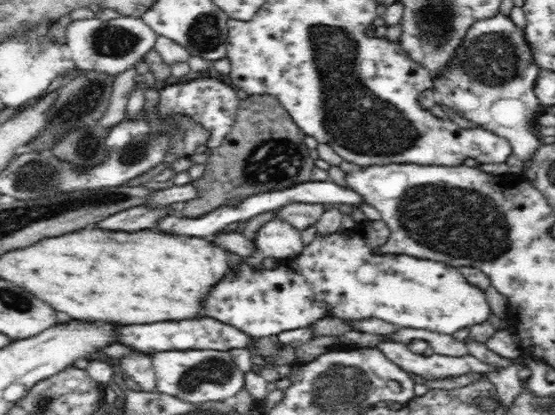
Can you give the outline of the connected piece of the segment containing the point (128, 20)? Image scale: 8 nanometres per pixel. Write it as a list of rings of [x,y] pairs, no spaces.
[[[120,16],[107,21],[93,17],[70,22],[66,29],[66,39],[71,59],[78,69],[116,77],[127,69],[134,69],[144,55],[154,49],[158,36],[141,17]]]

